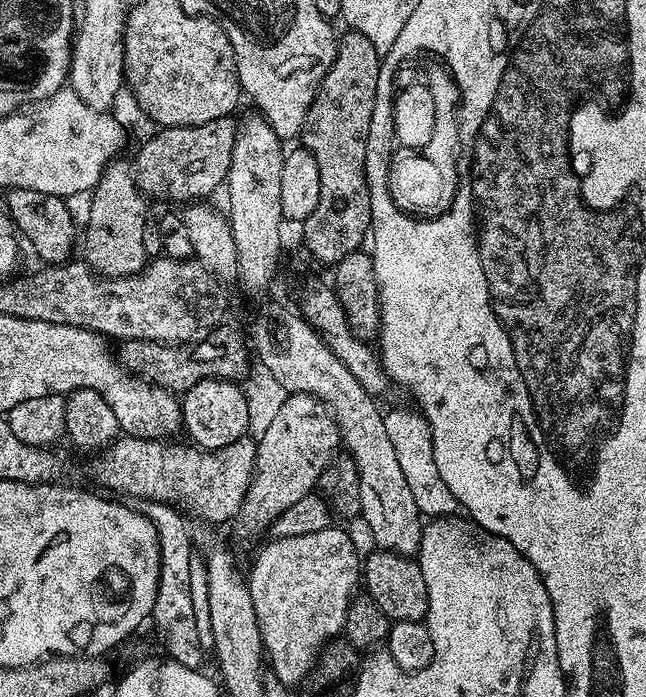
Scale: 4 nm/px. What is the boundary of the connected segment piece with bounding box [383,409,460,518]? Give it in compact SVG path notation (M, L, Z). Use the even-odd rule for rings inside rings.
M388 410L384 415L386 434L393 443L394 454L401 465L402 474L409 483L410 490L423 517L444 518L455 515L459 511L459 504L454 494L442 482L442 476L433 460L433 440L429 433L429 426L423 415L416 410Z

